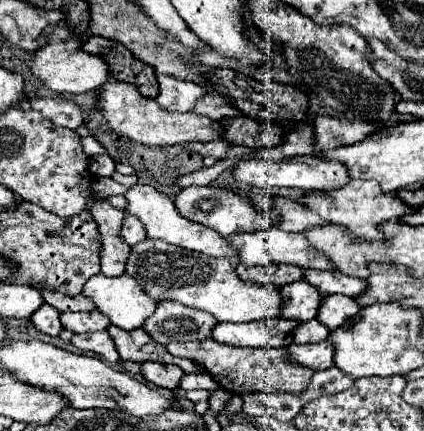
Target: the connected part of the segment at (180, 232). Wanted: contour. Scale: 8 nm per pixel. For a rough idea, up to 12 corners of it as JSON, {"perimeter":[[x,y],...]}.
{"perimeter":[[153,186],[125,192],[125,212],[149,238],[233,256],[223,236],[179,216],[173,200]]}

